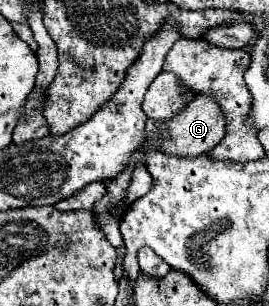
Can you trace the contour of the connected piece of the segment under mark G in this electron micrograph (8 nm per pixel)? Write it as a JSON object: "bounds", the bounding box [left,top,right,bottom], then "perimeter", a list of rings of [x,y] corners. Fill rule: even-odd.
{"bounds":[135,95,225,165],"perimeter":[[[199,95],[191,103],[187,103],[187,109],[175,113],[175,117],[167,119],[165,123],[147,119],[145,141],[143,141],[143,161],[135,161],[135,163],[145,165],[147,141],[153,139],[153,137],[161,137],[159,149],[163,149],[163,153],[171,153],[171,157],[195,157],[195,155],[209,151],[211,147],[215,147],[221,141],[223,133],[225,133],[225,119],[223,119],[215,99],[211,99],[207,95]]]}

